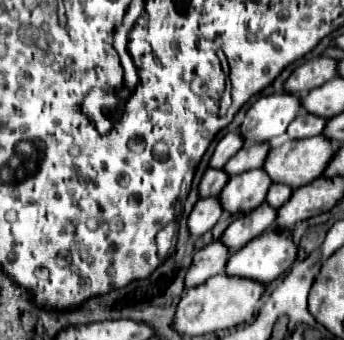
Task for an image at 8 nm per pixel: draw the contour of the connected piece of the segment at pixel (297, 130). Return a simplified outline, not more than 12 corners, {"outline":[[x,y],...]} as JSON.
{"outline":[[299,110],[287,128],[291,140],[319,136],[325,118]]}

